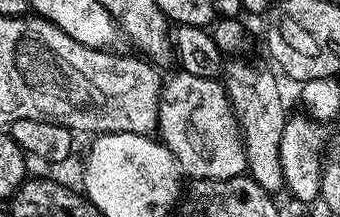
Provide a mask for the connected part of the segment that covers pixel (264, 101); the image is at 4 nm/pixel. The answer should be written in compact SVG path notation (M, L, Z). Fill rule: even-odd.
M233 63L230 67L228 64L223 71L223 86L233 106L233 113L237 116L237 125L241 128L249 178L254 179L264 191L277 193L277 190L286 186L285 167L280 163L280 141L287 111L281 100L281 91L277 88L278 76L270 71L260 71L249 63Z

